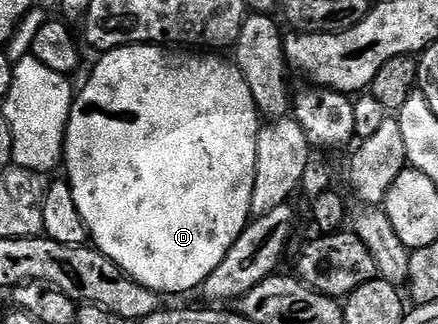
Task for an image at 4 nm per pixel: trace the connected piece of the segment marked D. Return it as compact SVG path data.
M133 45L131 47L115 47L112 51L103 52L100 60L92 67L84 88L79 88L72 101L72 112L68 118L68 128L64 138L63 170L68 170L66 182L72 186L74 201L78 205L78 213L82 213L82 221L86 221L89 240L97 251L101 251L114 265L118 265L138 285L159 293L161 296L180 295L183 291L203 288L206 277L222 265L230 245L238 241L238 237L248 227L252 214L252 198L254 197L254 177L256 176L256 154L258 153L258 137L262 126L262 116L256 109L254 96L250 93L250 85L246 85L246 77L236 67L235 62L228 63L216 53L189 53L184 49L165 49L160 45Z

